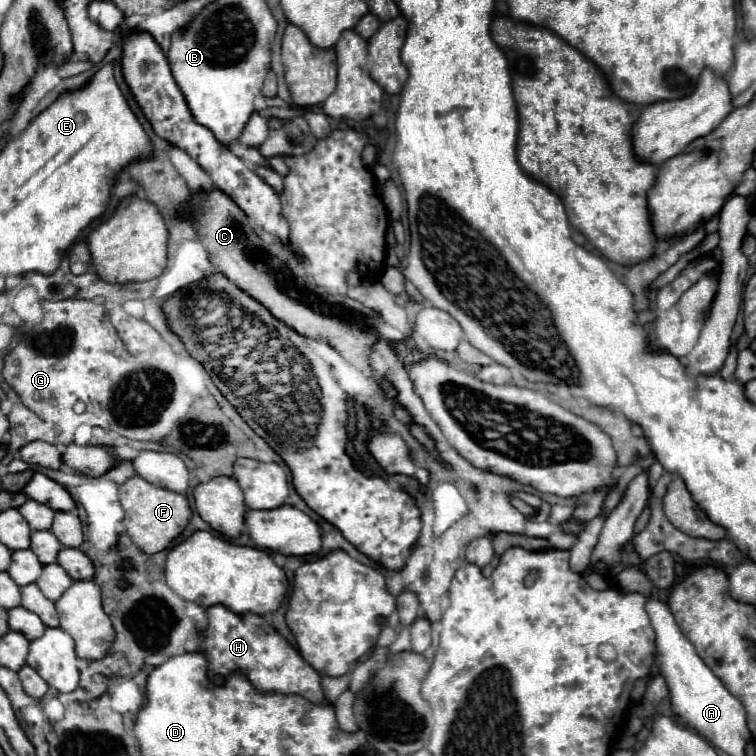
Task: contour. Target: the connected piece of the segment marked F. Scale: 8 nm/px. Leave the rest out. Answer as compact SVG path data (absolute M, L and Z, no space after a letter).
M130 477L126 483L120 485L120 503L124 507L124 529L130 535L132 543L140 547L144 553L158 553L164 551L174 537L186 527L192 511L188 499L182 493L156 487L142 477Z

